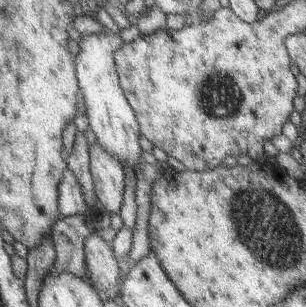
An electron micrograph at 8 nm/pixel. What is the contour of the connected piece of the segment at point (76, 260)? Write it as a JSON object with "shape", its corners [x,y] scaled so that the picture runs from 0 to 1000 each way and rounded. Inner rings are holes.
{"shape":[[[278,707],[196,710],[193,723],[170,749],[176,795],[190,837],[176,863],[180,883],[190,889],[239,889],[261,902],[284,906],[281,873],[281,782],[307,762],[307,717]]]}

